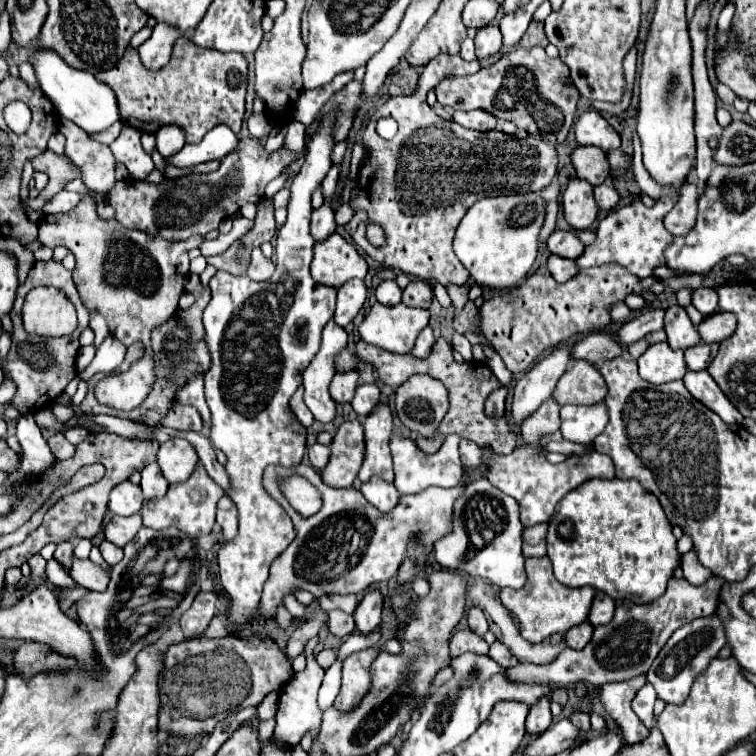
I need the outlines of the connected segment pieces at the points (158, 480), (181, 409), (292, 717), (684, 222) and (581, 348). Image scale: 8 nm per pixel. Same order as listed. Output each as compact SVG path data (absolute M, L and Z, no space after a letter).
M150 463L142 469L142 481L140 487L144 491L146 499L156 499L156 497L164 497L168 491L168 481L162 475L162 469L158 463Z
M174 403L170 407L166 417L160 421L160 425L172 427L178 431L202 431L202 419L198 411L190 405L180 405L180 403Z
M312 651L306 653L306 659L308 659L308 667L306 671L302 673L294 673L292 681L286 683L280 691L280 697L278 697L278 711L276 711L276 737L280 737L282 741L296 741L296 739L302 739L306 731L312 731L314 735L318 733L320 729L320 721L322 721L322 713L318 709L318 689L320 689L320 683L322 683L322 677L324 677L324 669L318 665L316 657Z
M685 181L680 188L678 205L664 217L664 227L676 237L690 233L697 219L697 186Z
M600 333L600 335L586 335L584 339L580 339L574 349L572 349L572 361L578 361L578 359L584 359L592 365L598 365L600 361L606 361L606 359L614 359L622 353L620 345L616 345L616 341L606 335L606 333Z

